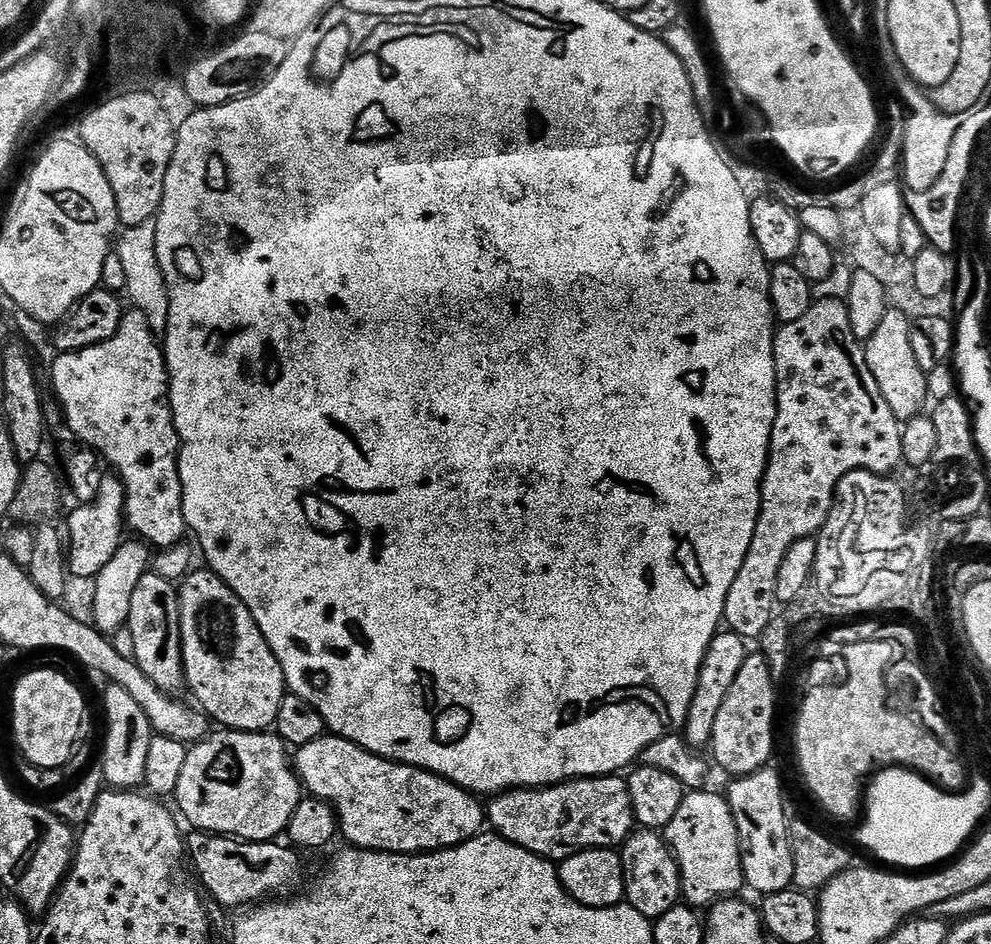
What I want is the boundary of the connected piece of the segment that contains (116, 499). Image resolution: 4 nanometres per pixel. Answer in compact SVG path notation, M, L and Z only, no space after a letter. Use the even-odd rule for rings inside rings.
M115 474L105 475L98 490L98 498L92 504L80 504L68 516L66 531L66 563L73 577L91 581L118 554L126 536L124 518L124 484Z

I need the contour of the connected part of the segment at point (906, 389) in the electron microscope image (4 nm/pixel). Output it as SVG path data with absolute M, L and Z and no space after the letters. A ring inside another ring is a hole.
M889 307L878 330L864 344L866 366L870 366L870 374L874 374L874 382L878 382L878 390L882 390L882 398L886 398L890 410L894 410L897 420L907 422L925 411L924 403L929 403L928 373L918 366L911 345L913 321L898 309Z

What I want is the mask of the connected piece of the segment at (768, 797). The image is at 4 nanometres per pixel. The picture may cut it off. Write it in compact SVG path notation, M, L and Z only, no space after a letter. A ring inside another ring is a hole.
M765 766L749 776L733 779L727 790L728 805L738 826L744 883L750 889L769 896L793 887L794 854L788 833L789 809L784 809L784 784L772 766Z

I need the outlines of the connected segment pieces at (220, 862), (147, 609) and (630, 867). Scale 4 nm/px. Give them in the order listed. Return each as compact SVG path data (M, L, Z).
M199 830L189 833L186 836L186 856L191 867L192 864L196 867L196 876L201 884L199 887L205 893L208 891L224 908L255 906L301 887L300 875L304 868L300 865L301 853L295 847L283 848L280 842L237 840Z
M150 570L140 581L130 597L130 618L126 630L132 639L132 659L158 686L158 690L176 694L185 687L184 659L182 658L182 638L180 637L180 593L171 580L162 578Z
M650 828L633 831L618 851L624 867L624 899L638 914L654 922L666 914L666 910L681 903L680 867L659 831Z

